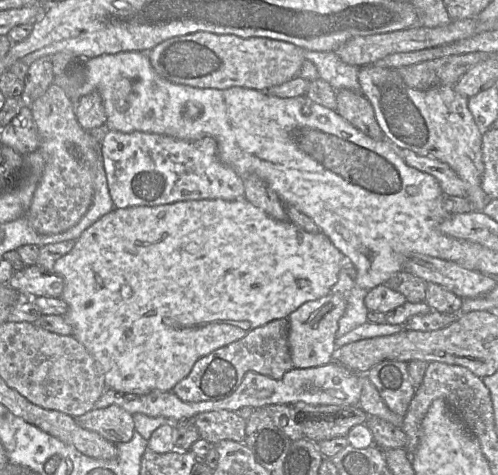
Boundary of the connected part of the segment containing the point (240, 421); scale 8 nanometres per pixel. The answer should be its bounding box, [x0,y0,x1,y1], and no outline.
[193,410,246,444]

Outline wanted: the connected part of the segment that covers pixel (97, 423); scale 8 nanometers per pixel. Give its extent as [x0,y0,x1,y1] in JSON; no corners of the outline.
[74,405,135,443]

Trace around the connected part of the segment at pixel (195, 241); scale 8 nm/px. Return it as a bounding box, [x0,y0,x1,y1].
[53,197,346,394]

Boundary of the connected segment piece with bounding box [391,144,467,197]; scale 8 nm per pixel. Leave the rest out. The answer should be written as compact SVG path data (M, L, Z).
M391 144L391 147L408 166L433 176L444 195L466 197L465 182L449 165L430 157L420 156L395 144Z

